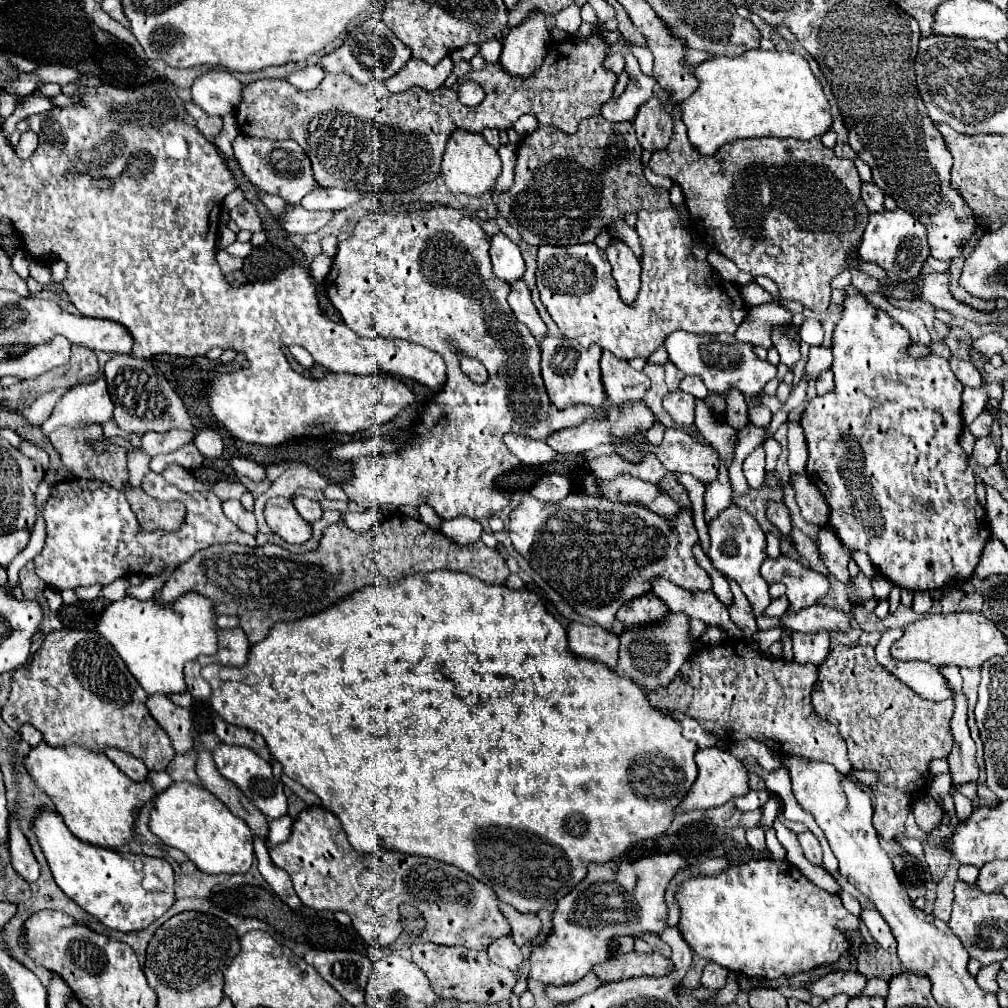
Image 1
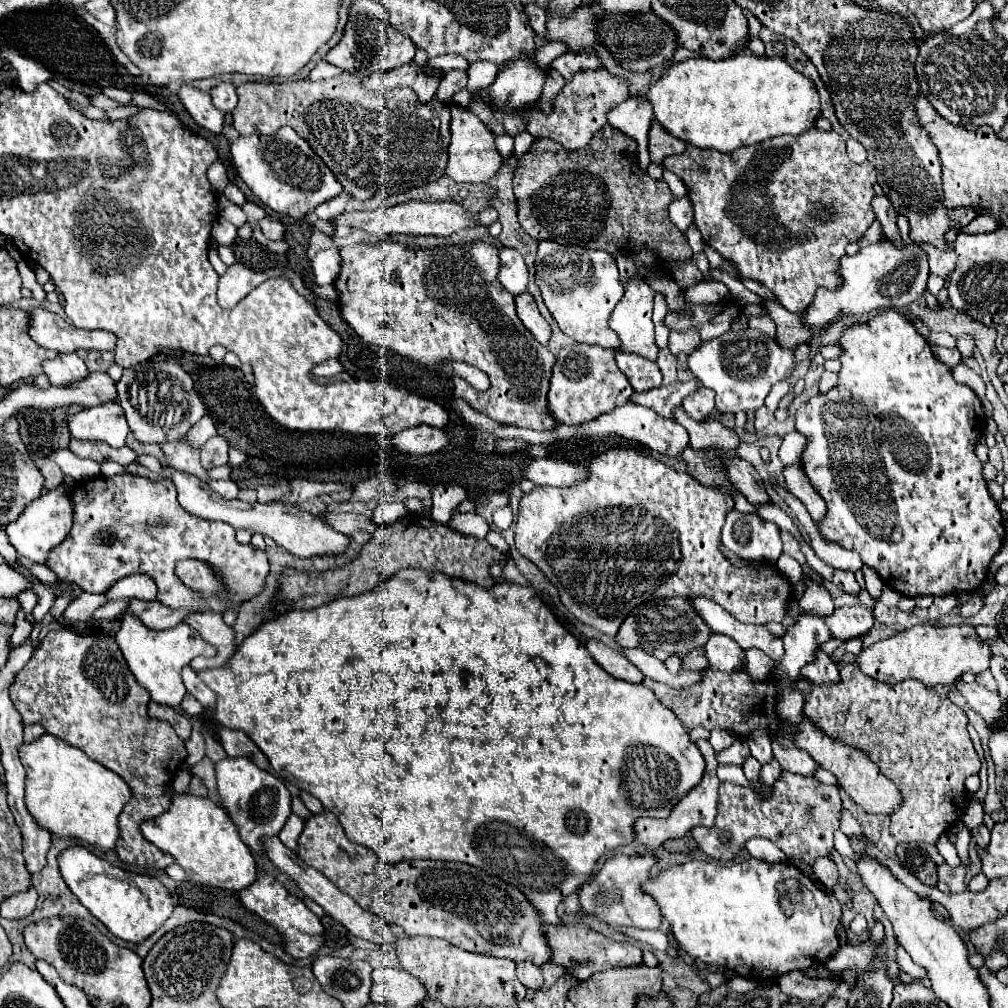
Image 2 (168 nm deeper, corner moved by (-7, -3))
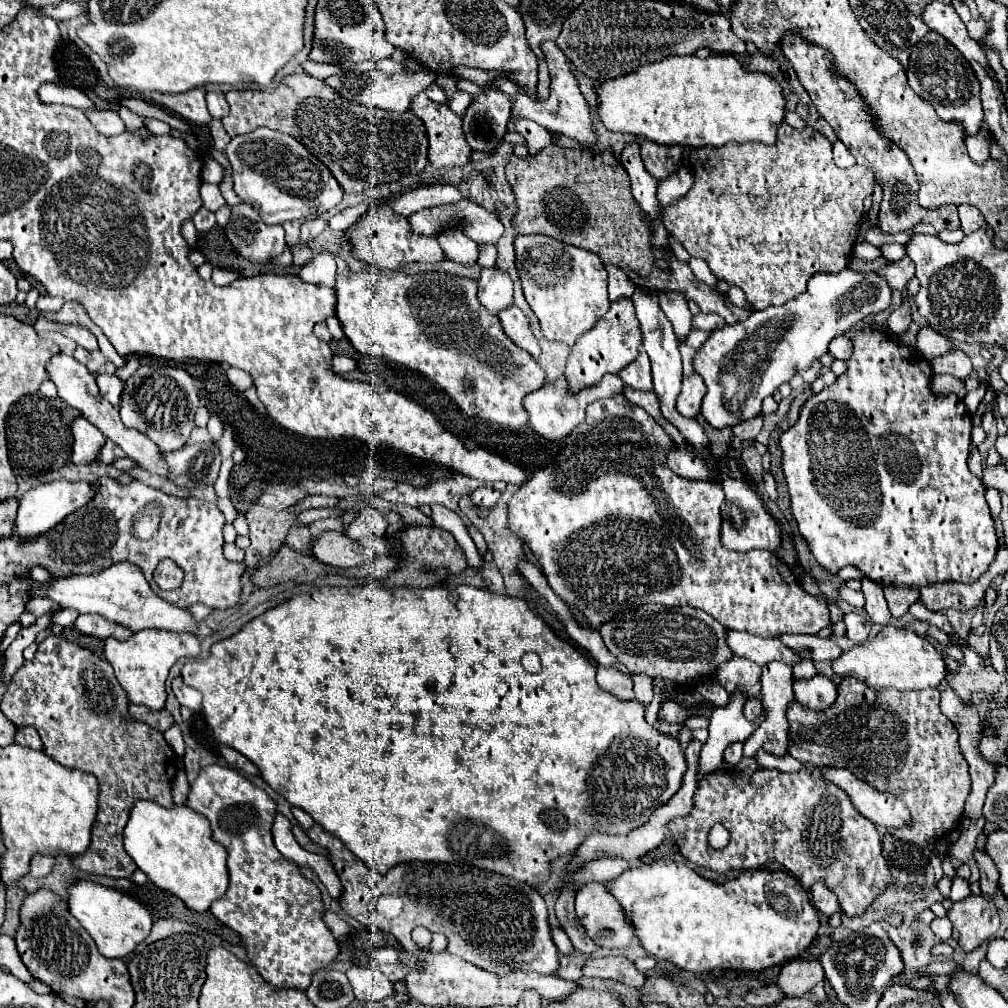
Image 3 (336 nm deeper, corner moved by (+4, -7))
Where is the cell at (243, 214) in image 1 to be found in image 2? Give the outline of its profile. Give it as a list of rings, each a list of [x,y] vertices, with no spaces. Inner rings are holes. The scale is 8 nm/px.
[[[267,215],[265,219],[261,219],[261,221],[259,221],[259,227],[261,227],[263,235],[265,235],[267,239],[271,239],[271,241],[281,241],[283,235],[285,235],[283,223],[281,223],[277,217],[271,217],[271,215]]]

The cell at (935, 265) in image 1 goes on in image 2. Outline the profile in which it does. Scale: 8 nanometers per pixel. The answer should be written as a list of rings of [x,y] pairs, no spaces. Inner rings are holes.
[[[979,213],[967,227],[963,227],[963,231],[967,231],[967,233],[983,233],[983,231],[993,231],[993,229],[997,229],[1001,223],[993,217],[993,215],[989,215],[989,213]]]

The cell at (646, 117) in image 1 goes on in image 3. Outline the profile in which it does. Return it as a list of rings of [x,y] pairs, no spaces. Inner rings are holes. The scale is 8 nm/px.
[[[640,139],[640,147],[646,171],[650,171],[650,175],[654,175],[658,181],[666,179],[676,171],[684,153],[684,147],[666,147],[650,143],[648,139]]]

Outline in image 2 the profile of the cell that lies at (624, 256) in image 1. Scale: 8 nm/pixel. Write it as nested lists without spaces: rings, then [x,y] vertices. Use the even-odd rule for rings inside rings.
[[[633,277],[625,285],[625,295],[613,309],[609,317],[609,327],[619,335],[619,347],[617,351],[627,351],[627,353],[637,353],[641,357],[647,357],[649,361],[655,361],[659,355],[659,347],[655,343],[655,331],[653,331],[653,321],[651,321],[651,311],[653,311],[653,297],[655,293],[649,289],[649,285]]]

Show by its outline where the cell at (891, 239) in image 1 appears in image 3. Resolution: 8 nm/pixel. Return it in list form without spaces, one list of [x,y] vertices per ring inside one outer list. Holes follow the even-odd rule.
[[[846,267],[840,273],[812,275],[806,293],[798,295],[790,303],[754,311],[746,321],[738,321],[736,325],[726,325],[722,329],[712,331],[712,335],[698,349],[692,361],[694,373],[698,373],[708,387],[708,393],[702,401],[702,417],[712,427],[722,429],[722,427],[734,427],[738,421],[758,415],[764,397],[772,395],[782,383],[790,381],[794,373],[808,369],[812,361],[822,357],[836,335],[846,333],[850,327],[854,327],[870,313],[884,311],[890,305],[890,301],[892,301],[892,289],[884,277],[876,273],[858,273]]]

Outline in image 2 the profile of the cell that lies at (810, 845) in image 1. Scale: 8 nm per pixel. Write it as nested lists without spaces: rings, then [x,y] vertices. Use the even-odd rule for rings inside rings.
[[[817,859],[817,863],[813,865],[813,871],[815,871],[815,877],[825,887],[833,889],[833,887],[839,885],[839,871],[837,871],[837,865],[831,859]]]

